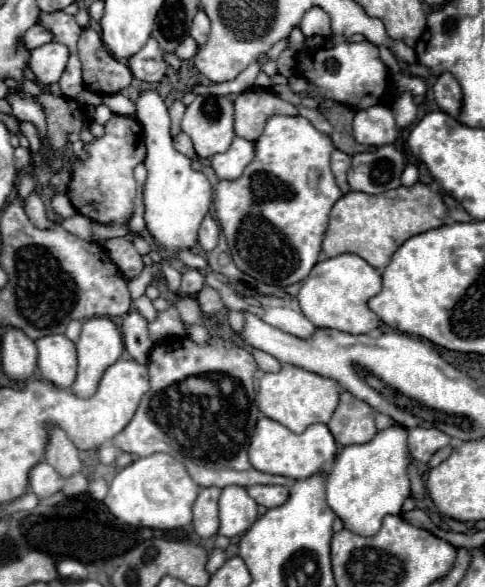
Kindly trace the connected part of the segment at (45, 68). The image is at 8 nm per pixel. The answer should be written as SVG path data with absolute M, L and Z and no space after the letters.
M43 44L41 48L35 48L29 58L29 68L35 74L39 86L51 86L53 82L59 82L65 64L67 64L69 52L63 44Z

